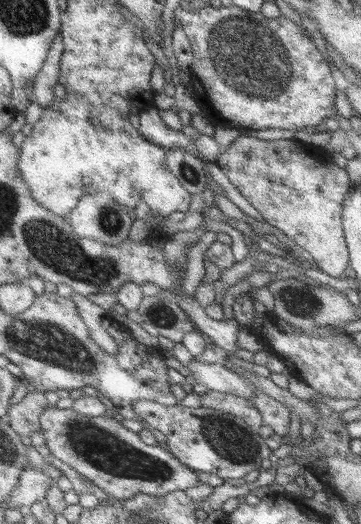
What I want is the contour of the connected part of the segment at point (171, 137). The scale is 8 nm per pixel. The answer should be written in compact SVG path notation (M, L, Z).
M152 107L142 110L139 120L139 134L145 140L157 144L161 148L176 148L187 149L187 151L197 155L195 146L188 136L166 126L158 114L159 110Z

